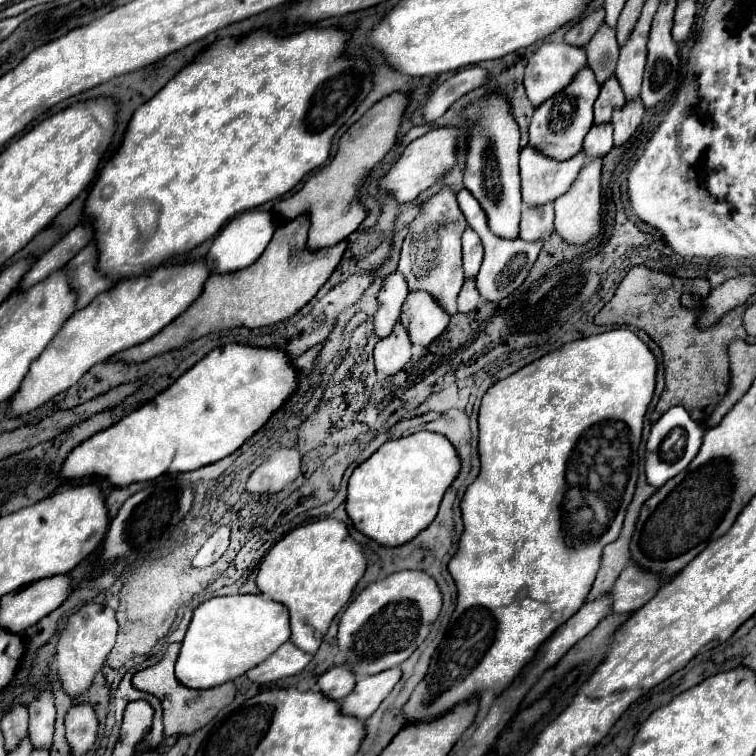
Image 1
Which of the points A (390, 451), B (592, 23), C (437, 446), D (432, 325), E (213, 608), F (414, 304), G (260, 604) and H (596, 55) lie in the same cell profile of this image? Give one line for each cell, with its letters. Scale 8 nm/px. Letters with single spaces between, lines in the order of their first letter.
A C
B
D F
E G
H

